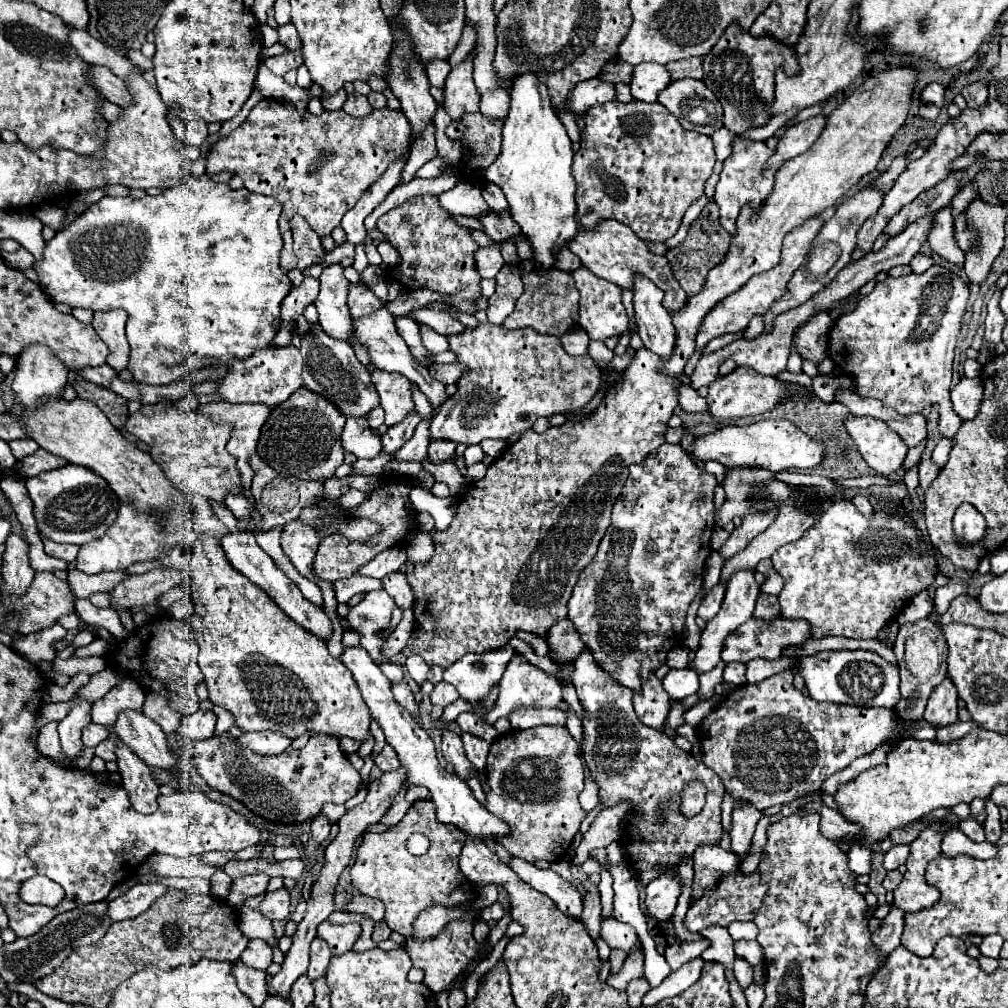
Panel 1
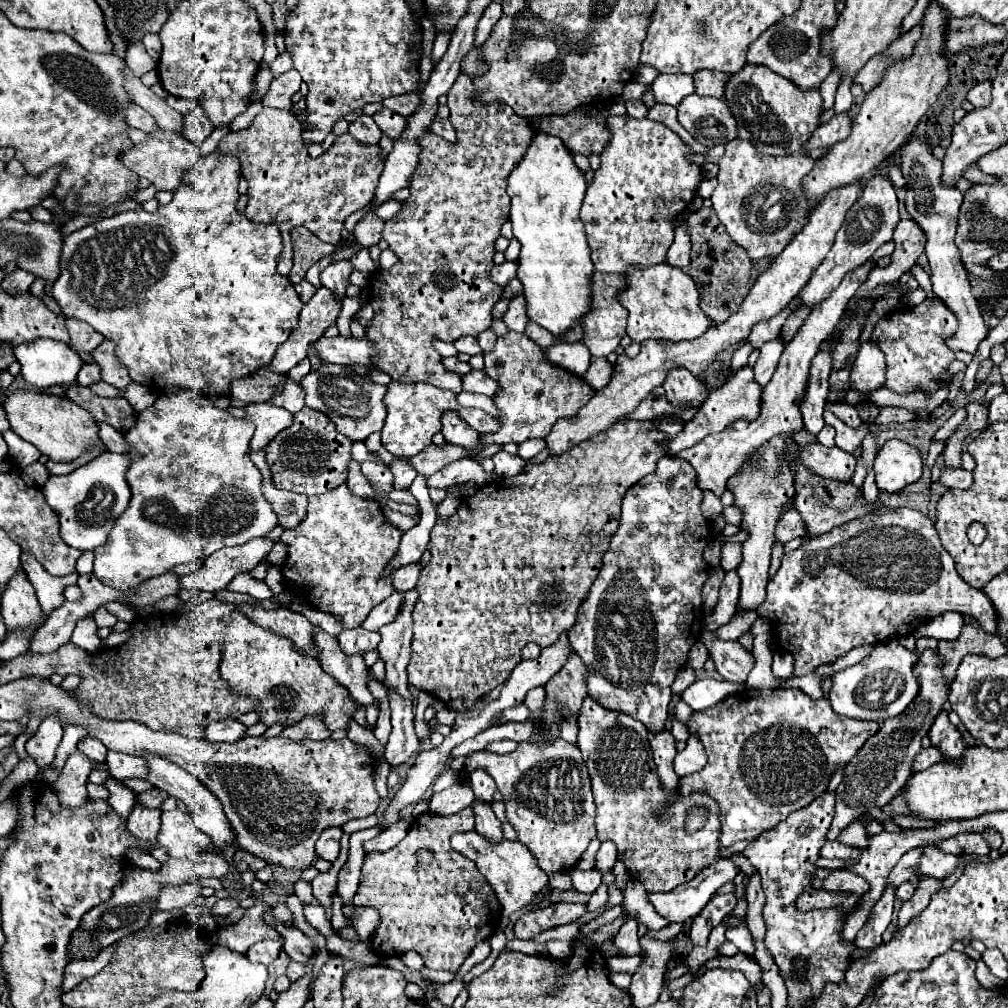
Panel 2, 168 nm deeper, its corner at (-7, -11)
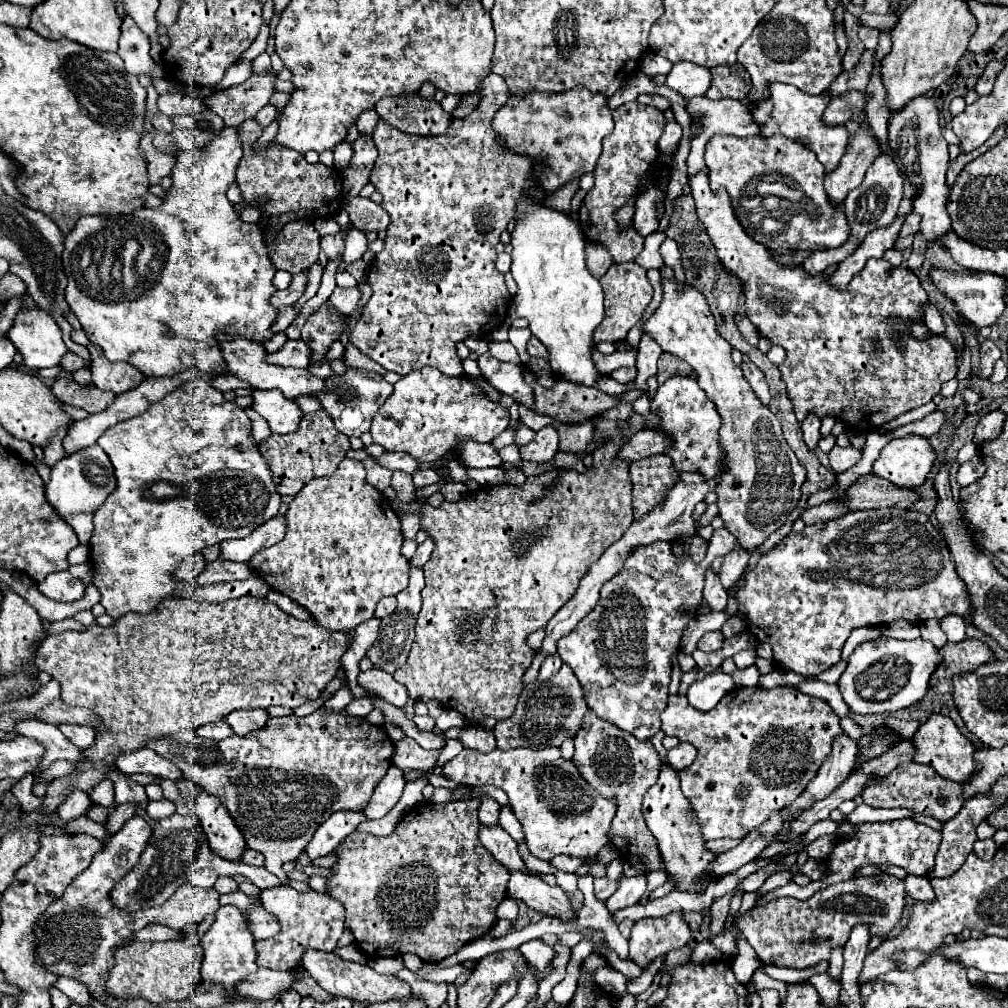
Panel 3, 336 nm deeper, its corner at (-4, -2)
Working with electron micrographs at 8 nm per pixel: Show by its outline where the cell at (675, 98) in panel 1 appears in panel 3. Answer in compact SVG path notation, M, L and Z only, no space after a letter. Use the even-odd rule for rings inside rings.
M695 96L695 98L687 100L687 112L697 126L697 136L691 140L691 152L687 158L689 176L695 176L697 172L701 172L705 168L703 166L703 148L715 134L733 134L733 136L757 136L759 134L759 126L753 122L749 108L733 98L709 100L707 96Z

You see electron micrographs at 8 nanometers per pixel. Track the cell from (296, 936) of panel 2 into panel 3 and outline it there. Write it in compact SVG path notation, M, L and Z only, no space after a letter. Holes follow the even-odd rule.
M307 948L305 956L301 960L301 966L319 982L319 986L323 990L327 990L329 994L335 994L335 996L347 996L351 1000L361 1000L361 1002L367 1002L367 1004L375 1004L375 1002L387 1002L387 1000L401 1000L401 998L411 994L409 984L403 982L401 978L377 974L369 964L343 960L333 952L319 952L319 950Z

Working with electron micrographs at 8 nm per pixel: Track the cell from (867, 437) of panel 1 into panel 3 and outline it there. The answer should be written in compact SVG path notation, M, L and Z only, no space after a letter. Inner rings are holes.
M909 434L891 440L873 464L873 474L885 478L899 488L921 486L933 468L933 448L927 438Z

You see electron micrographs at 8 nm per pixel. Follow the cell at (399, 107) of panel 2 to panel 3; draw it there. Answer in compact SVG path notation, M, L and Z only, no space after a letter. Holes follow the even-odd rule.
M421 94L379 100L377 114L395 128L421 136L443 134L451 124L451 114L447 114L435 98L423 98Z

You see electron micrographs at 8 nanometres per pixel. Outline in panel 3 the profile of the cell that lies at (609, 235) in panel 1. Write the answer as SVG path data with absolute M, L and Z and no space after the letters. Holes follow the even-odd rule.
M661 276L663 300L651 318L645 320L643 332L649 334L665 352L671 352L691 364L697 372L699 386L717 406L721 416L719 438L725 452L725 472L715 488L717 506L725 520L725 528L737 538L741 548L751 552L779 530L787 516L797 508L801 484L805 482L807 472L785 442L775 414L757 400L741 368L733 362L731 346L719 336L705 296L689 282L681 284L683 292L679 292L677 286L675 278Z

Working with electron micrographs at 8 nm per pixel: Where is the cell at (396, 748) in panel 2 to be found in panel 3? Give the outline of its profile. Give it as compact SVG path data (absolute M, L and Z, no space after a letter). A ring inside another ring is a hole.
M373 666L373 668L365 670L365 672L361 672L357 680L365 680L363 686L365 686L367 693L379 696L398 708L403 708L407 698L409 698L409 694L405 692L405 686L395 682L393 674L385 672L383 668Z

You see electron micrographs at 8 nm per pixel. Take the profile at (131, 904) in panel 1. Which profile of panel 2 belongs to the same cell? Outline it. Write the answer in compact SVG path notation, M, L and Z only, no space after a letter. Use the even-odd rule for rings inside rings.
M186 883L182 887L168 887L158 897L158 909L160 911L178 911L186 909L194 903L194 899L202 893L200 883Z

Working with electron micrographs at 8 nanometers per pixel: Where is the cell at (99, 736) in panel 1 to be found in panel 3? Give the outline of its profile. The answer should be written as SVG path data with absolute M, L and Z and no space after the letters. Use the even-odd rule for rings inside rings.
M61 724L59 726L59 730L75 744L75 746L79 746L79 748L83 748L83 750L87 750L87 748L91 748L93 746L93 742L95 742L95 730L91 728L91 726L77 726L77 724Z

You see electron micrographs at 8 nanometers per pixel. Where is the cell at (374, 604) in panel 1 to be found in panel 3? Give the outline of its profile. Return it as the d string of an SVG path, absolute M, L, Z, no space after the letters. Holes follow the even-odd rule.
M395 596L381 598L381 600L377 602L377 608L375 608L375 618L385 618L385 616L389 616L395 608L397 608L397 600L395 600Z

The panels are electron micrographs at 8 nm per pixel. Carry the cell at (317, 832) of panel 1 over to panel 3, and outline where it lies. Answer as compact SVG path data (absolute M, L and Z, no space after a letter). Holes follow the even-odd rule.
M333 812L333 816L329 816L329 820L325 820L317 832L313 834L311 842L307 844L305 852L309 854L311 860L327 856L329 852L333 852L337 848L337 844L341 844L343 838L347 838L357 826L359 822L365 820L363 812Z

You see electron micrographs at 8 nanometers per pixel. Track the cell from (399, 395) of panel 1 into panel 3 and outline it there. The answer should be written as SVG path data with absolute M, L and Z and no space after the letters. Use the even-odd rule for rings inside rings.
M437 368L413 370L395 384L395 392L381 406L371 424L373 442L389 452L407 452L417 462L435 462L455 446L457 438L491 442L509 424L509 412L487 400L467 376L449 378Z

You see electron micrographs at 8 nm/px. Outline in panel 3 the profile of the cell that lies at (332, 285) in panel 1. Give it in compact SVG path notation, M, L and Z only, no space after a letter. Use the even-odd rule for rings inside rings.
M339 234L335 236L323 236L321 238L321 250L327 254L329 260L335 260L343 254L343 238Z

